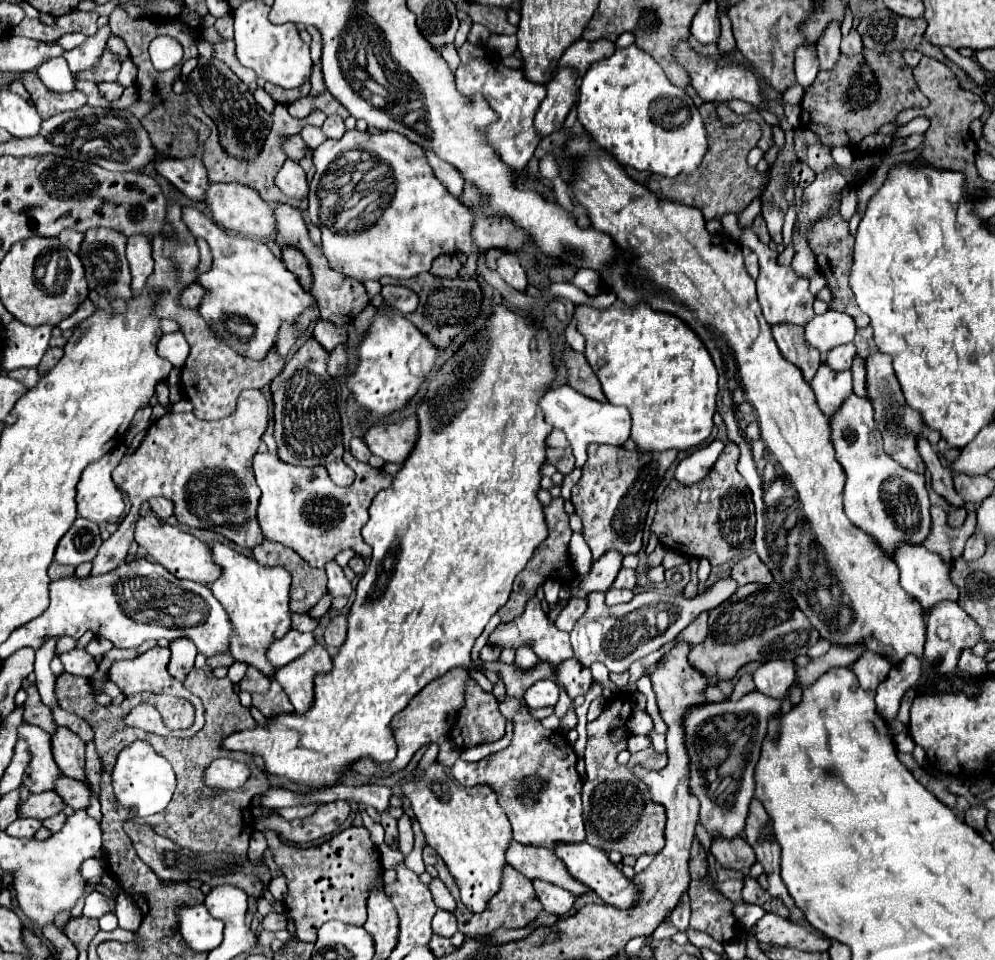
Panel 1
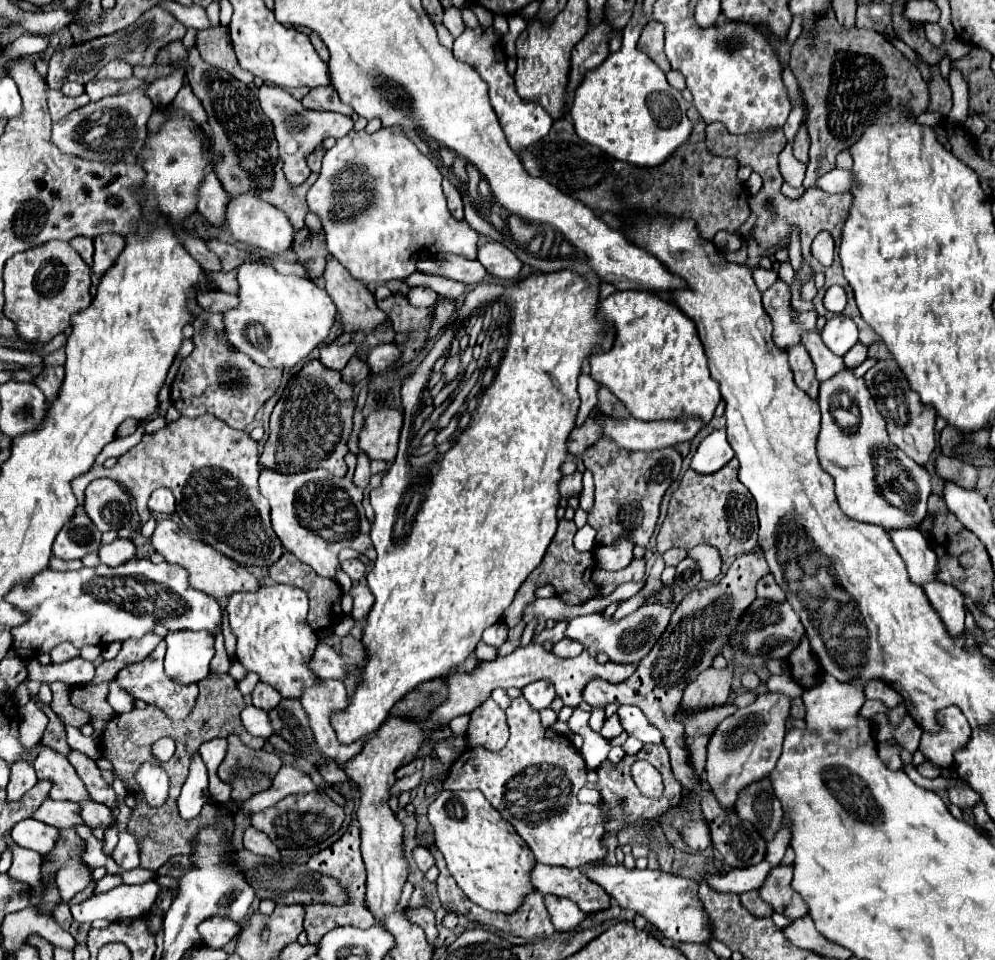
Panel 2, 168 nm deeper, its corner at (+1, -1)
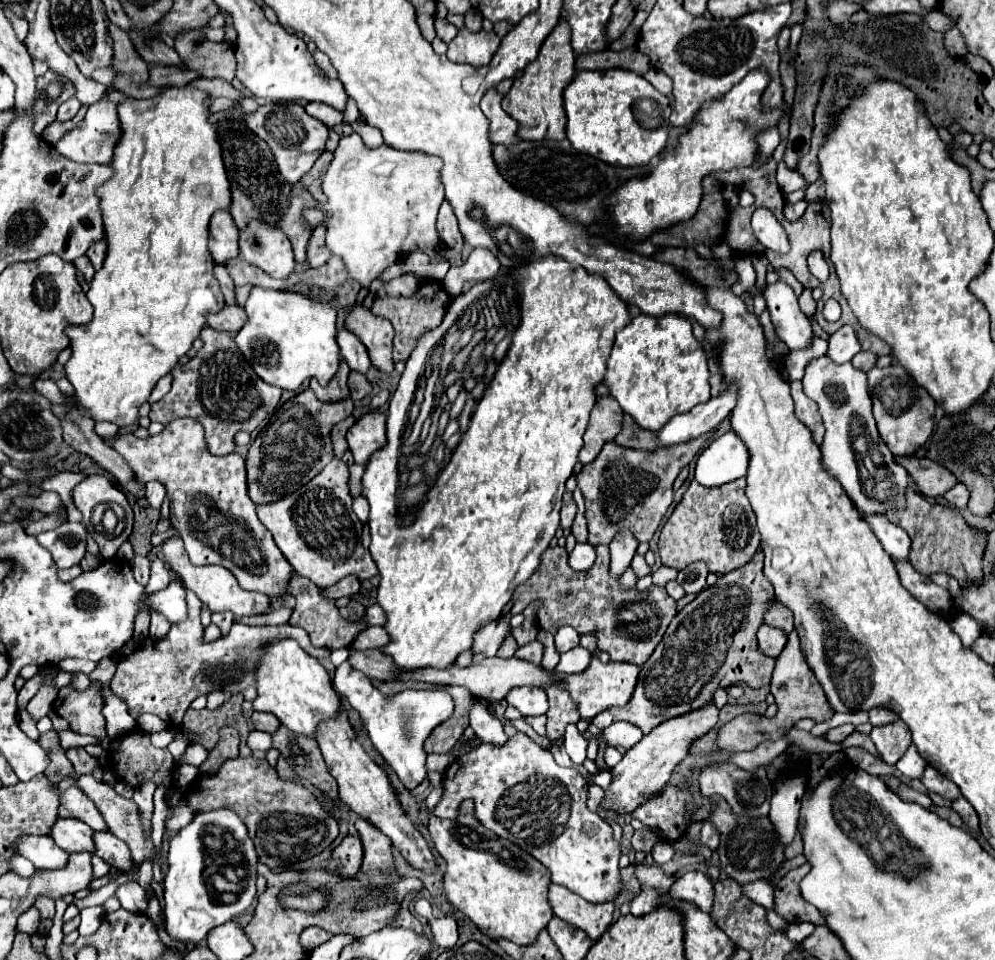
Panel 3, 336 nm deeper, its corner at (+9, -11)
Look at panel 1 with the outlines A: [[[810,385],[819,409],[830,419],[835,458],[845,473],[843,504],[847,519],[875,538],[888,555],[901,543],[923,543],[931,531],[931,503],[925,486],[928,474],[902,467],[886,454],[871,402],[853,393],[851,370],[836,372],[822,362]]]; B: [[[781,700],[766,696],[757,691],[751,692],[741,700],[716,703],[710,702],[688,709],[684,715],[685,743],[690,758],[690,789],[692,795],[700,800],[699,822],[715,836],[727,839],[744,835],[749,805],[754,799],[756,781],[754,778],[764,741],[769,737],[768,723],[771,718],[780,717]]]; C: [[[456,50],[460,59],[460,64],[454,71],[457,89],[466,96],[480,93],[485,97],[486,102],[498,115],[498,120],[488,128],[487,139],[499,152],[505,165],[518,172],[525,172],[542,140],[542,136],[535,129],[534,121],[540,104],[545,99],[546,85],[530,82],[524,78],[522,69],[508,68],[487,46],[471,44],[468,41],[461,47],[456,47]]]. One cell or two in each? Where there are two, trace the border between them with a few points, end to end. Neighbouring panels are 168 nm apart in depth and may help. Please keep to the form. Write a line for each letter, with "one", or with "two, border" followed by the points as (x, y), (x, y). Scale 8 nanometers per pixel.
A: two, border (852, 393), (842, 401), (831, 419)
B: one
C: one

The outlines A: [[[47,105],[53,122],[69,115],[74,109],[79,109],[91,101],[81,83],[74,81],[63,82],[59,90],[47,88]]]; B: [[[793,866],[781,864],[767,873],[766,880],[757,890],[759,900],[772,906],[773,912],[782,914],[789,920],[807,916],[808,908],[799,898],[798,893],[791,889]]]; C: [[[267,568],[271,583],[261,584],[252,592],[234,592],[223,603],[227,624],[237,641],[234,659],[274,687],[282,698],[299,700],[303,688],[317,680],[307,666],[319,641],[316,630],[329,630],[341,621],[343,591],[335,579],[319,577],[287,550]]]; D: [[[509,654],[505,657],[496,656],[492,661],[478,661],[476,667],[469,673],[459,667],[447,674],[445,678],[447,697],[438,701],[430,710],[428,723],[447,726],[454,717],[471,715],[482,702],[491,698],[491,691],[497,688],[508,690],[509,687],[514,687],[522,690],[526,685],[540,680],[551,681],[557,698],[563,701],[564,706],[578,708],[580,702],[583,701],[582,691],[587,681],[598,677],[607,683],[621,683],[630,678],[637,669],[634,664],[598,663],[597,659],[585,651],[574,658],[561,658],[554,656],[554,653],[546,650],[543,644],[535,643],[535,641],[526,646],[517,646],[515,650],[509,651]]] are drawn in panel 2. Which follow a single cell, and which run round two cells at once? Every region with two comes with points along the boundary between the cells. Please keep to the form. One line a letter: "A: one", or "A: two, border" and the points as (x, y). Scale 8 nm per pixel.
A: two, border (58, 91), (70, 96), (79, 95), (84, 92)
B: one
C: two, border (271, 583), (275, 581), (298, 586), (305, 593), (308, 601), (306, 621), (315, 631)
D: one

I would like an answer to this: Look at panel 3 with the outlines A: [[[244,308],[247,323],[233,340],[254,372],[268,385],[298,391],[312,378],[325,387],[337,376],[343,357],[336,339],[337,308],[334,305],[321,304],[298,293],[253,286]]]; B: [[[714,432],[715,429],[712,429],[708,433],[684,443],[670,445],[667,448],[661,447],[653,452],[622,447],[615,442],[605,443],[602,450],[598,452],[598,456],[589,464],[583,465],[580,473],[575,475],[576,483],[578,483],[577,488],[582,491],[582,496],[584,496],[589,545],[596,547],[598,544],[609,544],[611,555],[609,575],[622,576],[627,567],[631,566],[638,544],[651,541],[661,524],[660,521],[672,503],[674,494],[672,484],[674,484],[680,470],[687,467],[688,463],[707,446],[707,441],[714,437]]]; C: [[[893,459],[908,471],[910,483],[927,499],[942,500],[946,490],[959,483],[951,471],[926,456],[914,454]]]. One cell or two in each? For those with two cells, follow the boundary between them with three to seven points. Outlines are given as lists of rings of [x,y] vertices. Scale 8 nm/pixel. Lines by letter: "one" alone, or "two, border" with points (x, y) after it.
A: one
B: two, border (639, 542), (629, 529), (621, 529), (610, 540), (609, 544)
C: one

